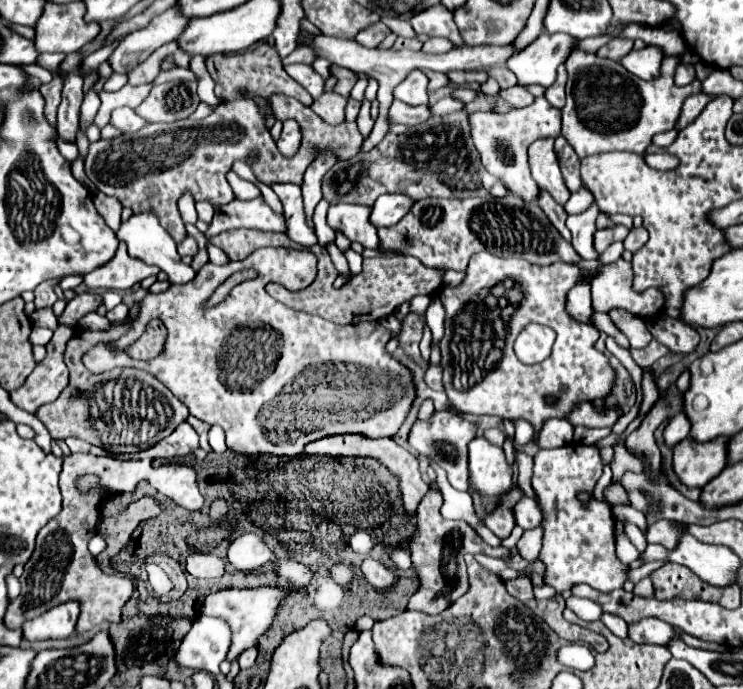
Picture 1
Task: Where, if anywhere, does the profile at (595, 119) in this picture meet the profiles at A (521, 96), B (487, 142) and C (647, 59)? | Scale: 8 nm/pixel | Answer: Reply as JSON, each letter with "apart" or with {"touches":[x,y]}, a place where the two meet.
{"A":"apart","B":{"touches":[561,121]},"C":{"touches":[640,77]}}

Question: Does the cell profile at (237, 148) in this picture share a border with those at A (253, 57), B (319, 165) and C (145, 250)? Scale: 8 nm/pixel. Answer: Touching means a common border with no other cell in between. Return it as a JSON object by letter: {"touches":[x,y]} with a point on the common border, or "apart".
{"A":{"touches":[290,96]},"B":{"touches":[316,158]},"C":{"touches":[159,222]}}

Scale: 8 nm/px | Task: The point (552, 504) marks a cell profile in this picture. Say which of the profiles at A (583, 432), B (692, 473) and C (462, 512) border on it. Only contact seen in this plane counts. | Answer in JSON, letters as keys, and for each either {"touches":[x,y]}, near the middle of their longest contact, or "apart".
{"A":{"touches":[581,443]},"B":"apart","C":"apart"}

